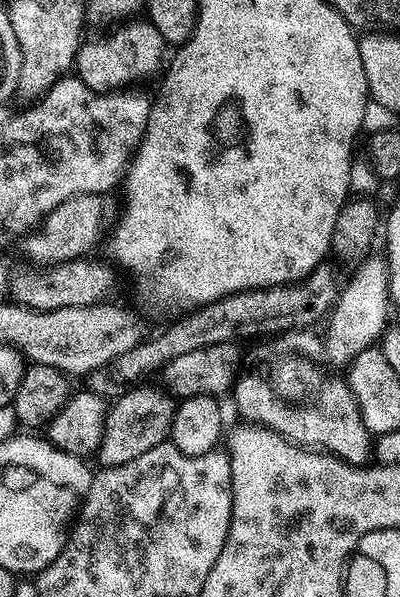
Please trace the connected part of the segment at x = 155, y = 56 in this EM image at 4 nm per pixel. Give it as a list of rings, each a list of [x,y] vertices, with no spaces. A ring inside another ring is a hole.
[[[125,19],[114,27],[110,33],[101,33],[98,37],[82,40],[77,49],[75,76],[87,87],[97,93],[116,91],[122,87],[132,86],[133,81],[141,81],[149,77],[157,68],[162,68],[166,60],[167,43],[159,31],[148,19]],[[161,65],[161,66],[160,66]]]

